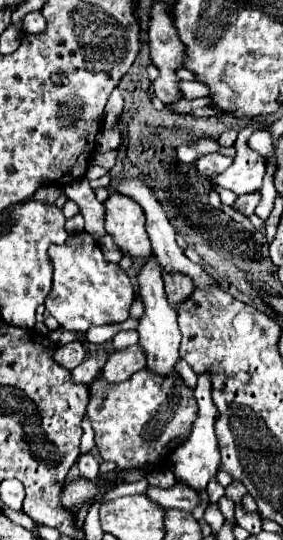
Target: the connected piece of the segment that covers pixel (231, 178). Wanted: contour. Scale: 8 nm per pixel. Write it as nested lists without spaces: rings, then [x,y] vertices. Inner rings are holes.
[[[250,123],[238,133],[238,139],[234,143],[236,155],[232,159],[232,165],[212,179],[214,185],[226,187],[236,195],[260,191],[266,173],[266,161],[246,145],[246,139],[254,133],[254,129],[262,129],[262,123]]]

